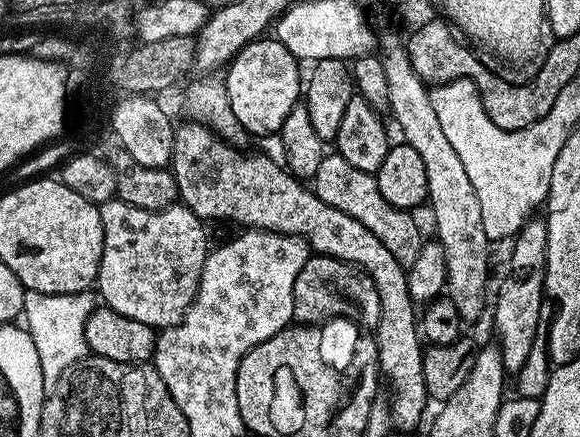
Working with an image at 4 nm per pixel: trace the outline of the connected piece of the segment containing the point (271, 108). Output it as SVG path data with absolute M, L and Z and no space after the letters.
M259 38L242 47L224 72L232 114L254 138L281 133L288 110L299 103L304 92L304 72L298 69L298 59L276 38L266 39Z

